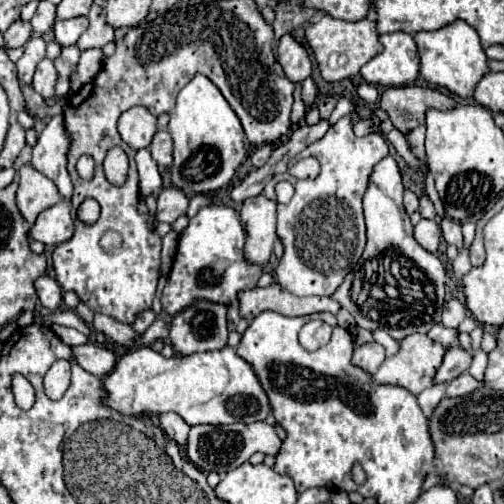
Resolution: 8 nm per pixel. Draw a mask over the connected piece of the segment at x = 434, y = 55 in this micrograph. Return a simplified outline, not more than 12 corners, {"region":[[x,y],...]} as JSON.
{"region":[[463,20],[417,32],[419,74],[461,98],[489,70]]}

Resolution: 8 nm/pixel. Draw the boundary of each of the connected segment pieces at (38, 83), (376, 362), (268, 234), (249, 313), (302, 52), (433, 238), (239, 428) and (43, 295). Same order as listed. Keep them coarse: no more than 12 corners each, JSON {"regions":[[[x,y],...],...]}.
{"regions":[[[49,58],[41,60],[33,88],[45,100],[55,96],[57,70]],[[361,344],[353,352],[353,364],[371,376],[385,360],[381,344]],[[245,200],[245,260],[265,266],[277,240],[275,202]],[[279,284],[239,294],[239,312],[251,322],[273,310],[283,316],[337,314],[329,296],[295,296]],[[291,34],[279,40],[279,64],[293,84],[311,76],[307,50]],[[435,220],[415,226],[415,240],[437,254],[441,228]],[[267,422],[193,426],[187,456],[201,472],[239,468],[277,454]],[[51,276],[35,282],[47,310],[61,306],[61,286]]]}

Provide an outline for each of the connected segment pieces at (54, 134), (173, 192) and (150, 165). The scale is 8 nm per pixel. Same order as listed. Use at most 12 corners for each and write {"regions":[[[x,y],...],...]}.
{"regions":[[[63,114],[41,132],[31,166],[71,198],[67,174],[71,146]],[[163,188],[155,218],[173,224],[187,214],[189,198],[179,188]],[[147,148],[135,155],[141,194],[157,194],[161,174]]]}

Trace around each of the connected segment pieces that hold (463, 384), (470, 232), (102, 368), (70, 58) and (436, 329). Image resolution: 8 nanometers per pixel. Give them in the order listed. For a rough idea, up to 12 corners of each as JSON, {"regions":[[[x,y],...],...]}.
{"regions":[[[469,372],[447,384],[449,398],[471,394],[479,382]],[[470,220],[462,223],[463,247],[469,249],[476,226]],[[87,342],[73,348],[75,360],[97,378],[111,374],[111,350]],[[77,46],[63,48],[57,64],[75,68],[79,62]],[[435,324],[427,336],[449,348],[457,342],[457,330]]]}

